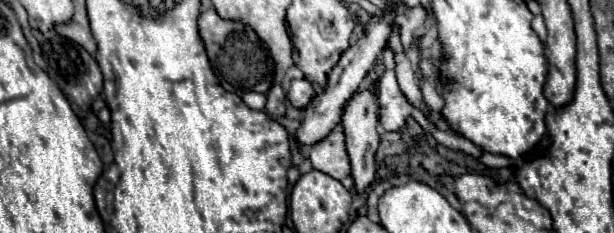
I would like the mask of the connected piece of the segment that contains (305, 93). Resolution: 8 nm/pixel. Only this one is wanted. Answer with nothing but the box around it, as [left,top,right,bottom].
[288,78,316,108]

